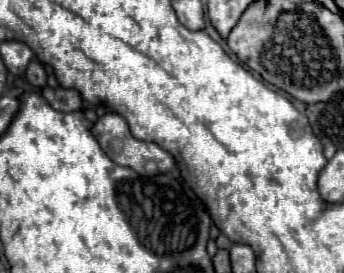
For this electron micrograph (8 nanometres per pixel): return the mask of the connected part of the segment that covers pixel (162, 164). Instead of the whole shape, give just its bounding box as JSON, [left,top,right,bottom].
[92,113,176,177]

